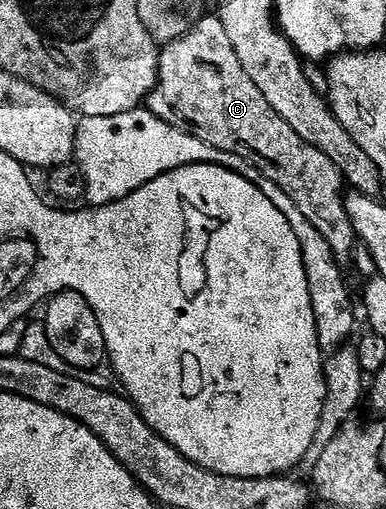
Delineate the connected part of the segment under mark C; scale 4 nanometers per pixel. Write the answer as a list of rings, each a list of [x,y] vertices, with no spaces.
[[[203,16],[183,38],[161,47],[158,83],[150,93],[148,109],[164,120],[164,124],[172,124],[172,128],[181,130],[188,127],[190,133],[204,140],[204,144],[248,160],[251,168],[255,171],[258,169],[298,209],[297,217],[308,220],[308,224],[312,224],[312,228],[316,228],[316,232],[328,240],[328,248],[332,248],[335,261],[339,264],[351,261],[356,235],[346,211],[346,194],[342,190],[344,174],[319,148],[305,143],[295,129],[268,104],[268,100],[264,100],[264,92],[260,92],[260,88],[252,84],[248,72],[244,72],[244,64],[240,64],[240,56],[236,56],[236,48],[232,48],[232,40],[228,40],[228,32],[224,32],[224,24],[217,16]]]

